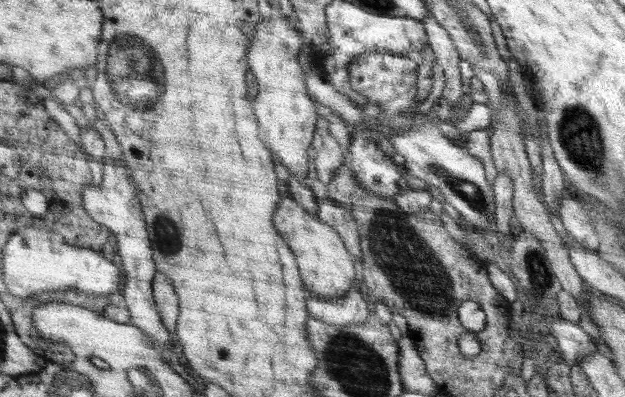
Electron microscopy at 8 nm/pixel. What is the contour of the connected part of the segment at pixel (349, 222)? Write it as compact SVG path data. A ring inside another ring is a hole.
M317 199L317 201L319 220L335 229L344 239L346 249L361 261L361 243L355 217L330 199Z

